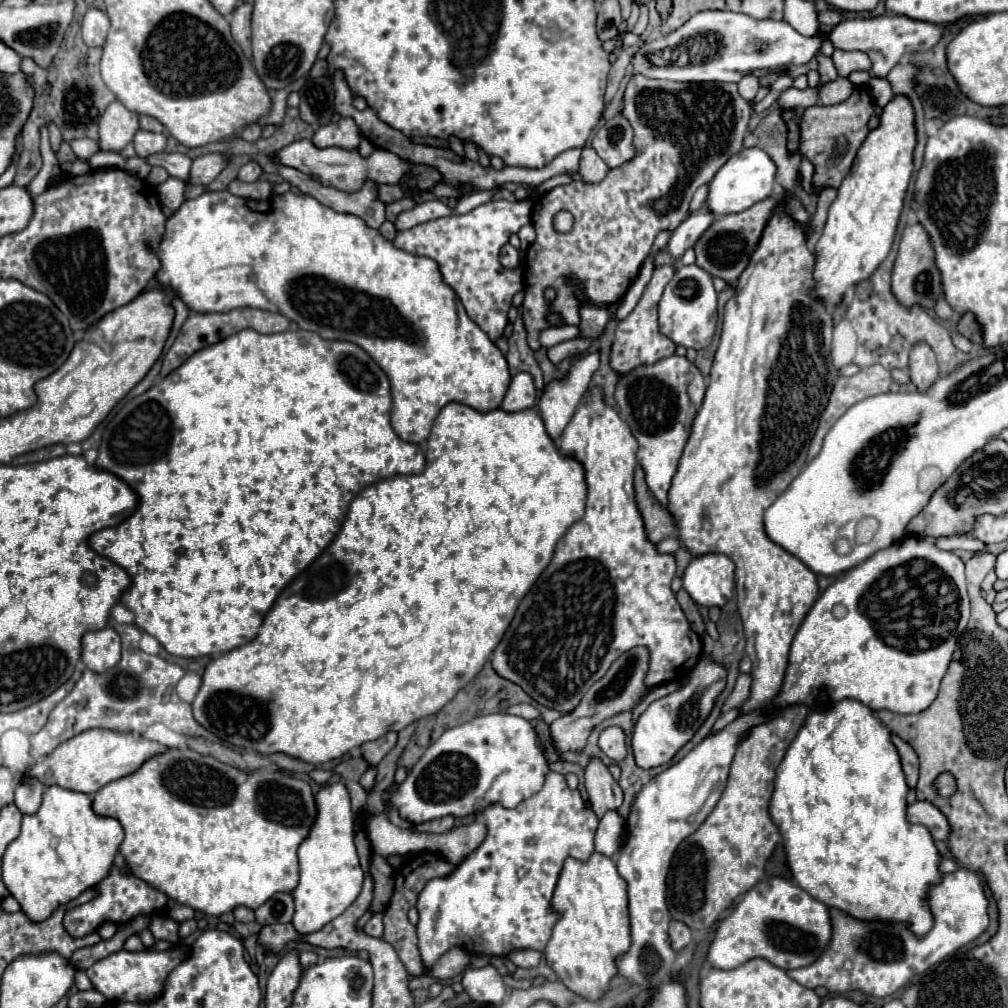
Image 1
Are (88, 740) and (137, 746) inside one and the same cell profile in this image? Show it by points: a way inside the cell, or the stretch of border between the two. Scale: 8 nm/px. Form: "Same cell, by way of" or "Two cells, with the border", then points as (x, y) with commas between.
Same cell, by way of (122, 742)

